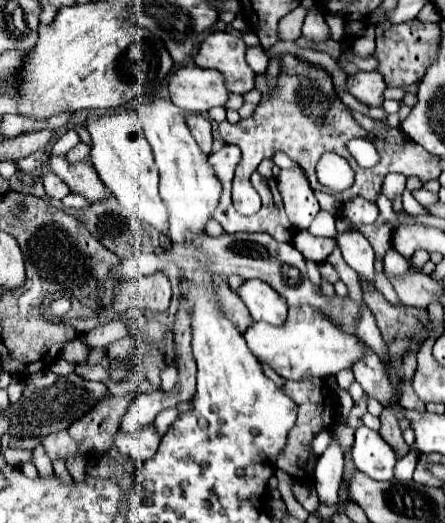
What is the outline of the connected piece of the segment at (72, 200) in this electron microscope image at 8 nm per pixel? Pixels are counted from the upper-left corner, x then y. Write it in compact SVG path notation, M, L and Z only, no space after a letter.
M69 192L61 202L63 202L65 208L87 208L87 206L91 206L91 202L87 198L83 198L75 192Z

